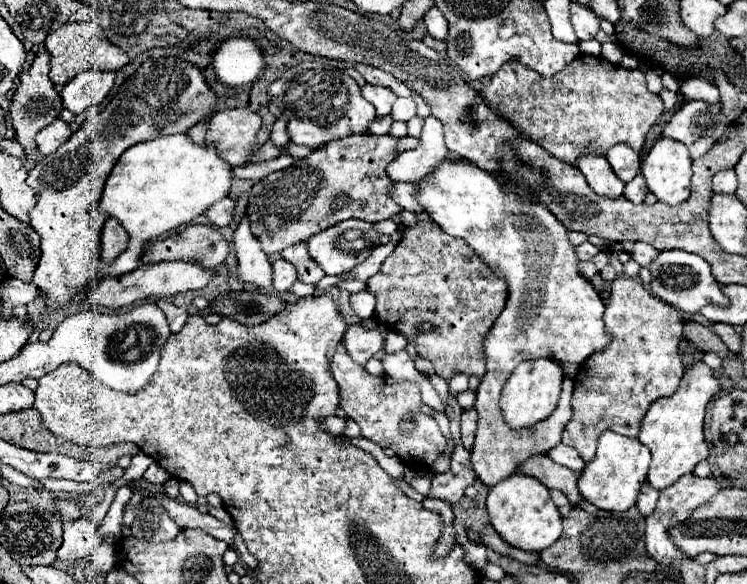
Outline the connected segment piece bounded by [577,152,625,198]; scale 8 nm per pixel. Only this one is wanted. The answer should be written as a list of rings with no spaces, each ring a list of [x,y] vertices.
[[[585,152],[577,164],[577,168],[587,178],[587,184],[593,188],[593,192],[609,198],[619,198],[623,194],[625,184],[615,176],[609,162],[603,156],[597,156],[593,152]]]

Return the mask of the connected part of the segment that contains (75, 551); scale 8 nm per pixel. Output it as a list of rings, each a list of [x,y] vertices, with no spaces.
[[[87,518],[69,520],[63,524],[63,544],[57,552],[59,560],[81,560],[95,552],[101,544],[101,534]]]

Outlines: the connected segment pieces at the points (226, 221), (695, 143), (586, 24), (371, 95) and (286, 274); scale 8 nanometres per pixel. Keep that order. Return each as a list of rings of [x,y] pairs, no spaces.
[[[225,198],[225,200],[219,200],[217,204],[213,204],[205,212],[205,216],[215,226],[229,226],[233,220],[233,208],[235,208],[235,202],[231,198]]]
[[[689,100],[665,124],[663,134],[683,142],[689,148],[691,160],[697,160],[709,152],[709,148],[713,148],[713,144],[717,144],[731,126],[731,122],[723,122],[719,114],[719,102],[707,104],[701,100]]]
[[[571,4],[571,24],[579,40],[593,40],[599,32],[599,18],[581,4]]]
[[[365,84],[361,88],[363,92],[363,98],[367,98],[375,110],[377,110],[377,120],[385,118],[389,112],[391,112],[391,106],[395,102],[395,94],[387,88],[381,88],[381,86],[371,86],[371,84]]]
[[[283,258],[273,260],[273,288],[277,292],[285,292],[293,282],[297,282],[297,272],[293,264]]]

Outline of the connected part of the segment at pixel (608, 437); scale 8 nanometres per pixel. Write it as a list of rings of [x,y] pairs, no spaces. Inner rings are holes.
[[[605,430],[599,436],[595,460],[585,464],[585,468],[579,476],[579,492],[583,494],[585,500],[589,500],[591,504],[595,504],[601,510],[625,512],[631,506],[635,506],[637,492],[639,492],[641,484],[645,484],[645,478],[647,478],[649,460],[651,460],[649,448],[645,448],[637,438],[625,438],[617,432]]]

